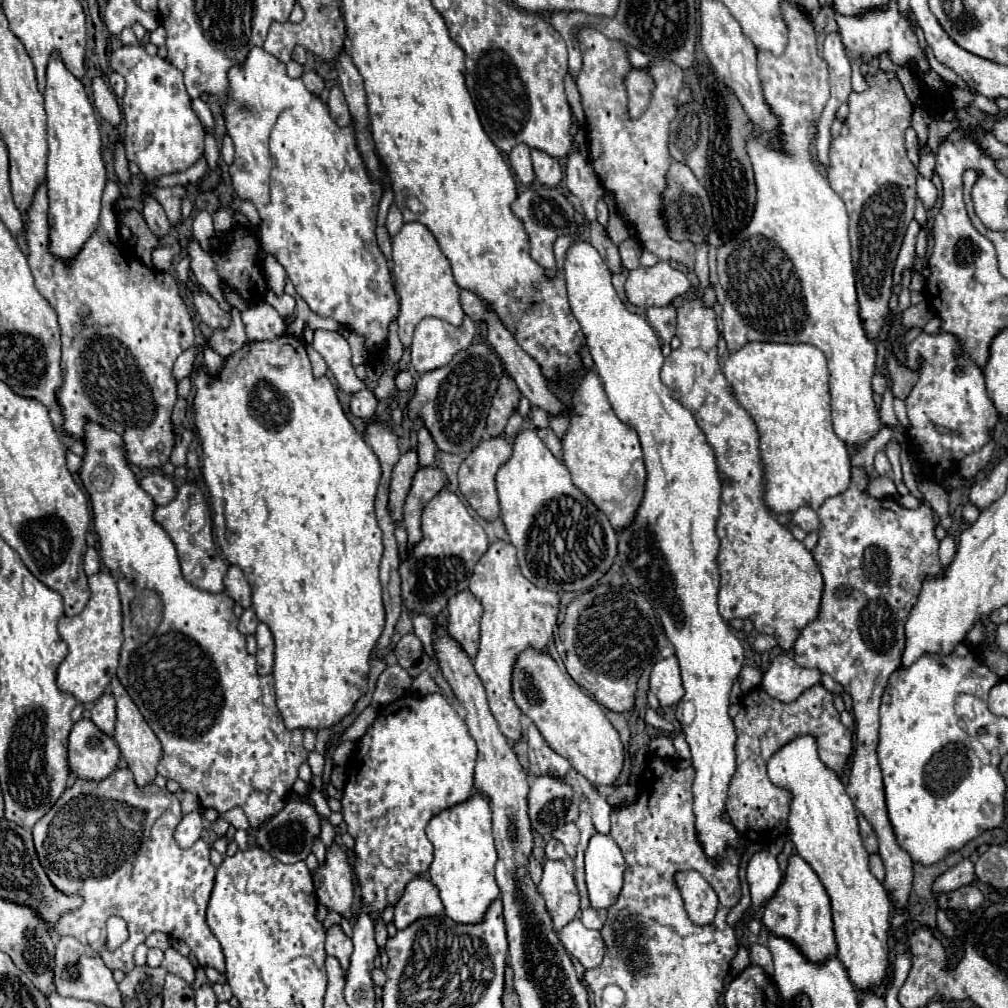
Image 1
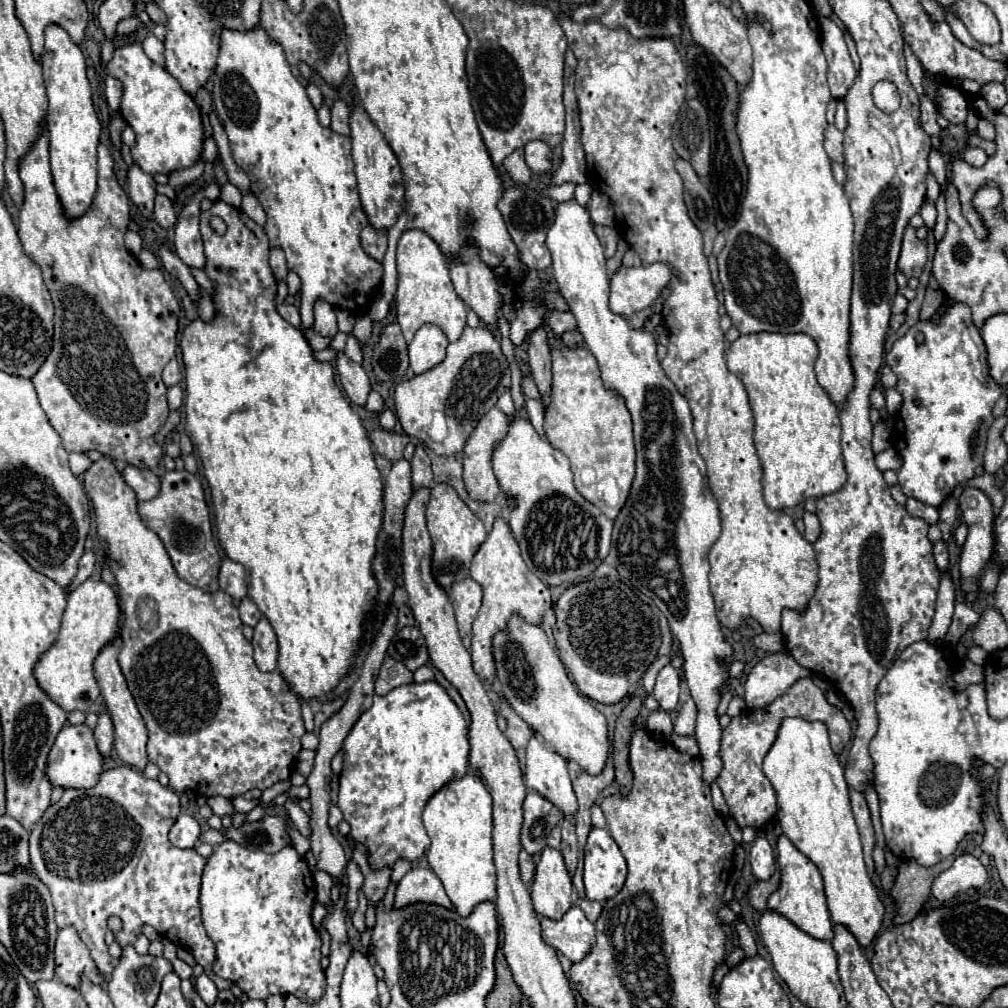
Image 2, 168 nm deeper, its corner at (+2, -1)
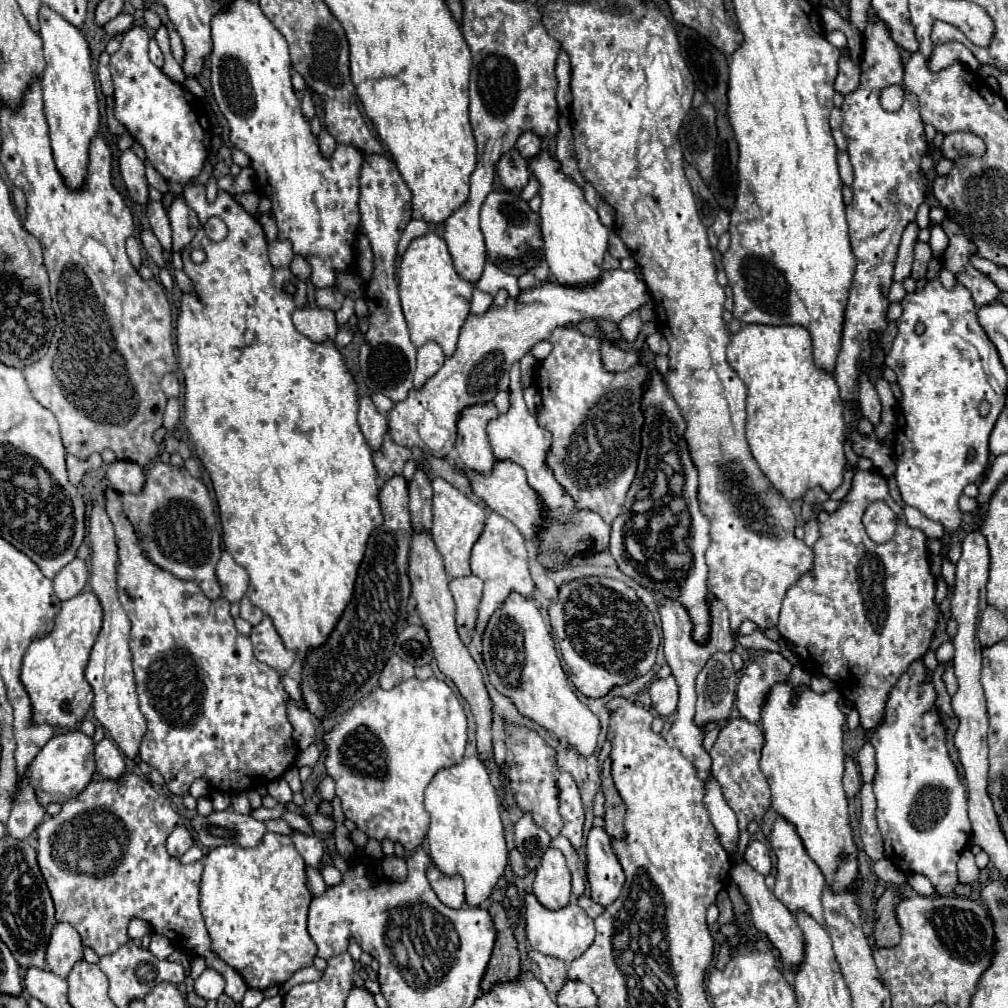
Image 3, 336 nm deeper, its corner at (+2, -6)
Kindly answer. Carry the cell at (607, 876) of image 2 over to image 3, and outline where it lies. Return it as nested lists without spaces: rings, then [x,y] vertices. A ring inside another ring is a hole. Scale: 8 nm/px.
[[[591,828],[587,836],[587,878],[591,886],[591,900],[609,906],[617,900],[625,882],[623,868],[611,848],[611,838],[603,828]]]

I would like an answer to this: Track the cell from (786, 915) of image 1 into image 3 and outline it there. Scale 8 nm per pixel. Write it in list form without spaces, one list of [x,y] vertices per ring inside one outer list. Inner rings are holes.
[[[777,818],[773,824],[773,832],[771,832],[771,848],[777,856],[777,876],[775,876],[775,888],[773,894],[795,914],[797,910],[807,912],[809,916],[813,916],[819,924],[823,924],[823,906],[821,906],[821,892],[825,886],[825,876],[819,870],[819,866],[811,860],[811,856],[807,854],[795,826],[791,822],[785,822],[785,818]]]

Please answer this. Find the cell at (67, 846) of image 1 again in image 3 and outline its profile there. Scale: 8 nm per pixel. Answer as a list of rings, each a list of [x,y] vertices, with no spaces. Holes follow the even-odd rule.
[[[127,774],[123,782],[91,782],[77,798],[65,802],[57,816],[37,826],[37,860],[55,902],[55,918],[71,924],[99,956],[123,946],[129,920],[141,918],[175,946],[203,956],[209,968],[225,976],[225,994],[241,1002],[245,980],[213,954],[199,910],[203,864],[179,864],[167,852],[166,840],[178,822],[169,800],[137,774]]]

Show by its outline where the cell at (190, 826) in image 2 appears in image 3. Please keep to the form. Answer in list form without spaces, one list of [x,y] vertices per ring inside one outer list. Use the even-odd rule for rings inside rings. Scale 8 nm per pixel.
[[[177,826],[177,828],[169,834],[169,838],[167,838],[167,852],[169,852],[173,858],[181,858],[193,844],[195,844],[195,842],[193,842],[191,832],[189,832],[187,828],[183,828],[183,826]]]

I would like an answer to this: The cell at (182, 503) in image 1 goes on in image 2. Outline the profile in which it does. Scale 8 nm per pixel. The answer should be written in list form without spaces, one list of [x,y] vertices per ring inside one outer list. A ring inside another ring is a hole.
[[[167,471],[161,477],[161,493],[151,499],[151,501],[143,501],[139,503],[139,515],[143,519],[143,523],[155,531],[159,535],[159,539],[163,541],[175,571],[181,579],[185,579],[187,583],[207,591],[207,593],[215,593],[219,591],[219,583],[217,583],[217,575],[219,575],[219,567],[221,567],[221,557],[215,543],[213,535],[211,535],[211,523],[209,523],[209,509],[205,503],[205,495],[203,495],[203,487],[201,481],[189,473],[189,471]],[[201,559],[209,561],[209,571],[201,577],[201,579],[193,579],[189,575],[189,567],[193,563],[199,563]]]

